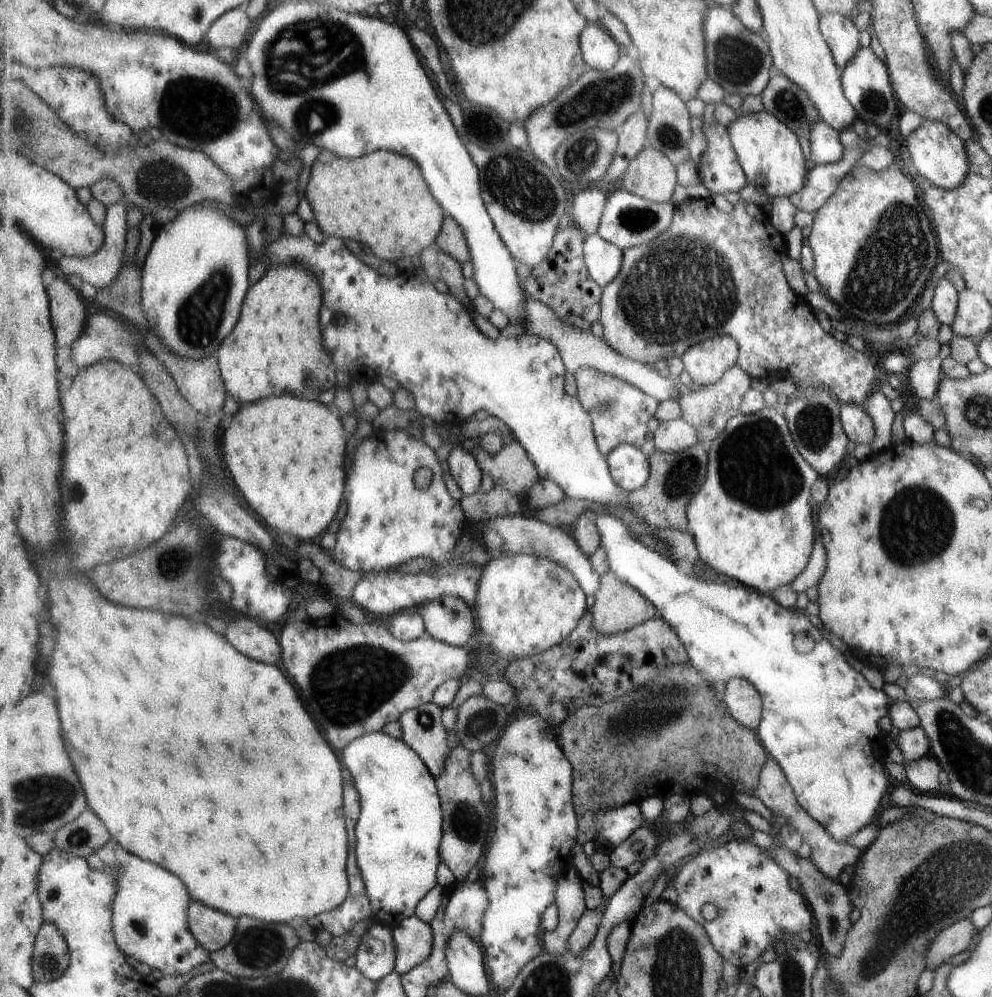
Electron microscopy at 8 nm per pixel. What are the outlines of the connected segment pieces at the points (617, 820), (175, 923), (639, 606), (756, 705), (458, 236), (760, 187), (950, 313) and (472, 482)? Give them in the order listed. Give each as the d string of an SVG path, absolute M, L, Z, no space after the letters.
M631 802L615 808L606 808L596 818L598 836L613 844L613 848L625 842L637 828L646 823L640 804Z
M116 839L109 841L107 845L93 853L87 862L94 869L111 869L118 874L116 877L118 893L113 907L114 933L118 947L129 960L144 962L151 968L159 969L162 974L169 974L169 976L187 974L187 972L195 970L197 966L211 960L210 952L193 936L192 930L189 928L188 910L192 904L192 895L187 892L185 884L175 874L129 852Z
M609 570L600 577L602 587L591 600L594 626L598 633L604 635L624 633L660 615L660 610L640 590L623 582L613 571Z
M733 677L726 684L723 702L733 718L751 730L758 730L764 710L764 700L757 687L741 677Z
M445 213L444 225L435 245L461 264L472 260L472 251L465 231L449 213Z
M765 110L744 115L741 112L738 119L728 127L728 130L734 149L737 151L737 158L748 176L748 184L753 185L759 193L767 194L773 198L790 198L793 193L804 188L805 174L808 174L808 172L805 170L805 160L803 160L803 154L801 154L801 147L793 130L784 122L781 122L781 119Z
M949 277L938 278L932 281L934 291L930 300L930 309L933 311L937 322L941 325L950 326L956 313L956 290Z
M458 444L450 450L446 461L452 478L464 495L474 495L481 490L482 468L472 453L465 452Z

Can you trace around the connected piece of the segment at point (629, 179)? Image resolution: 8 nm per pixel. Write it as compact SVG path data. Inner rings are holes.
M647 146L629 163L622 186L656 203L669 203L677 188L677 170L666 154Z

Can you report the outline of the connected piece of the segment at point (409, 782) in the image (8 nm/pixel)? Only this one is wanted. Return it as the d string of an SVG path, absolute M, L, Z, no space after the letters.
M382 731L371 733L370 735L362 736L353 741L352 744L347 746L342 752L343 762L350 772L354 780L353 784L357 787L360 794L362 809L356 826L356 837L358 841L355 845L355 850L358 856L358 865L360 866L361 874L372 902L373 920L374 922L389 925L394 929L406 918L415 917L417 914L417 907L421 900L429 894L430 890L435 889L437 886L437 868L439 868L439 864L443 862L440 846L444 836L444 808L442 806L440 791L438 790L435 776L433 776L432 771L429 770L429 767L421 758L421 755L417 754L417 751L413 750L413 747L410 747L403 739L397 740L397 738L391 738L391 736L384 734Z

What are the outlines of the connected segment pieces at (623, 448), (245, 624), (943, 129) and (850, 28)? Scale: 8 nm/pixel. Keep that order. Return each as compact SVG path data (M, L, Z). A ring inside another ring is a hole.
M620 444L606 456L612 477L625 492L642 489L650 477L650 462L640 448Z
M247 617L229 624L225 636L237 650L241 650L243 654L249 654L249 658L253 660L259 660L265 664L282 662L282 648L275 634L261 624L247 620Z
M921 119L920 123L904 138L901 151L908 155L914 169L929 184L942 189L952 189L964 181L964 174L974 167L967 162L965 144L952 130L939 121Z
M837 13L819 14L819 30L840 72L857 56L858 31L849 17Z

